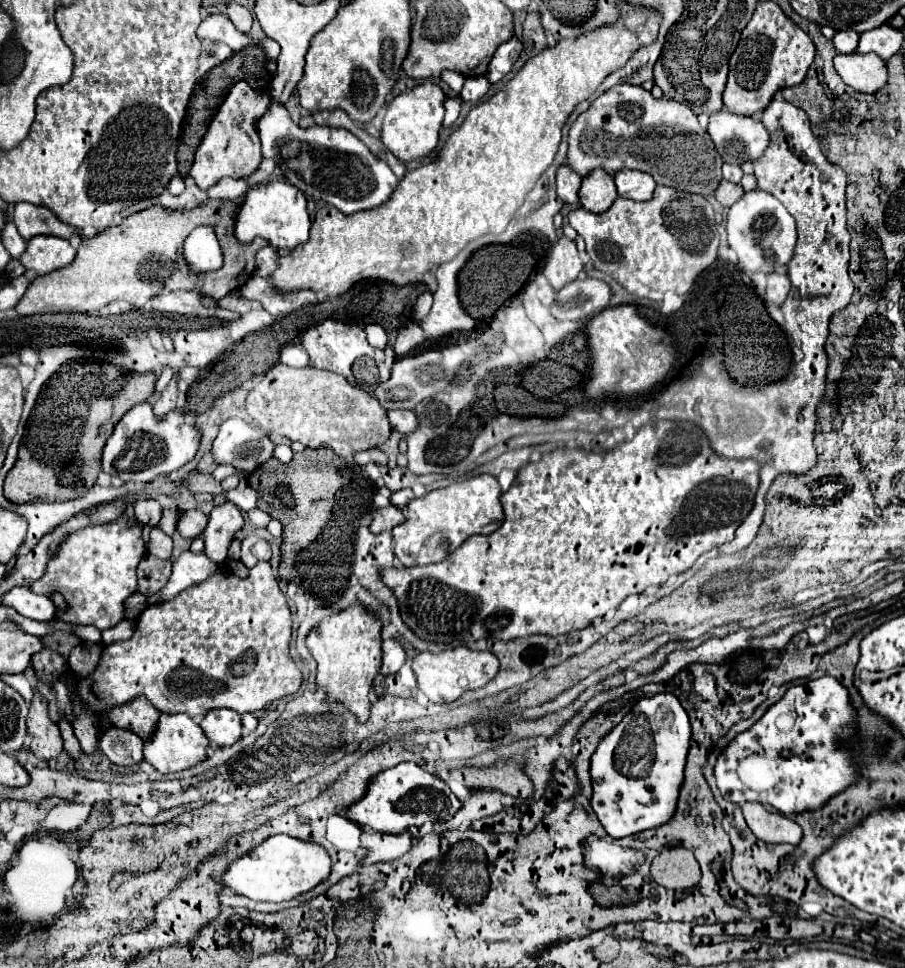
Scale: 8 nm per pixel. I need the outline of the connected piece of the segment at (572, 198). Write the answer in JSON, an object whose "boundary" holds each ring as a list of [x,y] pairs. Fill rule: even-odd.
{"boundary":[[[563,164],[557,170],[557,194],[567,206],[577,206],[579,204],[579,196],[577,196],[579,186],[581,186],[579,174],[575,174],[571,168],[567,168]]]}

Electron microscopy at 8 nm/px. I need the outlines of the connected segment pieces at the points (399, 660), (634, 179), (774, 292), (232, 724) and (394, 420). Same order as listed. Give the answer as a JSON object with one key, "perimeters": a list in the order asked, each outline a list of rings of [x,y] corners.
{"perimeters":[[[[385,640],[383,646],[383,666],[381,666],[381,674],[383,676],[391,676],[395,672],[399,672],[399,668],[403,666],[405,662],[405,650],[399,642],[395,640]]],[[[619,170],[615,174],[615,184],[619,196],[629,200],[649,200],[657,186],[649,174],[635,172],[635,170]]],[[[783,272],[769,274],[767,282],[769,282],[769,286],[767,286],[767,300],[777,304],[777,306],[781,306],[785,302],[785,298],[787,298],[789,290],[791,290],[791,282],[789,282],[787,274],[783,274]]],[[[215,708],[199,720],[207,738],[219,746],[233,746],[241,738],[241,716],[229,708]]],[[[389,410],[389,422],[401,434],[411,434],[419,424],[413,410]]]]}

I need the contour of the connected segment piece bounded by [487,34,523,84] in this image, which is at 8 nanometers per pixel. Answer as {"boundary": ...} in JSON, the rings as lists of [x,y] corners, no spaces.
{"boundary":[[[515,34],[509,40],[505,40],[503,46],[499,46],[499,50],[495,52],[495,56],[491,60],[489,72],[487,72],[487,78],[489,78],[491,84],[499,82],[511,70],[511,66],[519,58],[521,50],[523,50],[523,44],[521,44],[521,40]]]}

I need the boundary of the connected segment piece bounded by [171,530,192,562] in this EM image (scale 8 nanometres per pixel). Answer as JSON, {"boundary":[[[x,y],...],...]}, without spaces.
{"boundary":[[[177,530],[172,537],[173,539],[173,550],[171,554],[171,560],[174,562],[177,557],[184,551],[188,550],[192,540],[184,539]]]}

